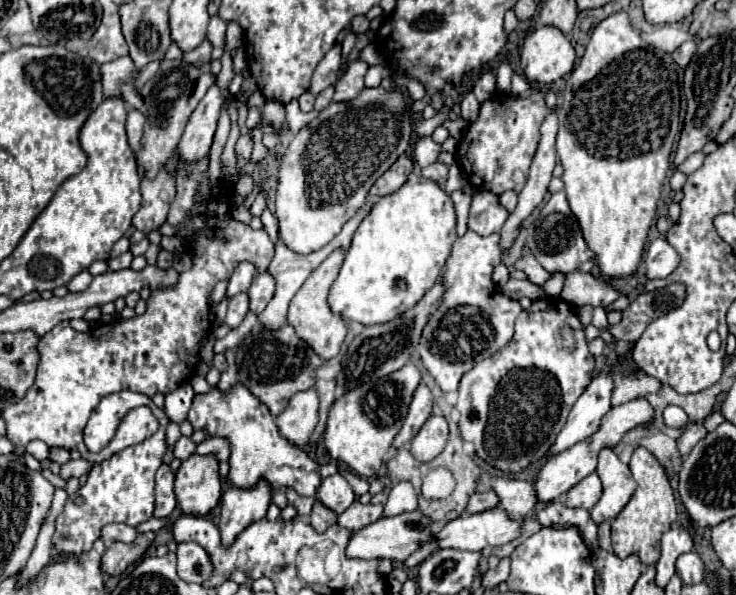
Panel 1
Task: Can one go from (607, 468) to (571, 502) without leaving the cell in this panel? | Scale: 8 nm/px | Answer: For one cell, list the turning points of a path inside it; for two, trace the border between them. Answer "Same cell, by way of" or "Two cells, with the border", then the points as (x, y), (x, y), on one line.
Two cells, with the border (590, 511), (592, 511), (592, 508), (594, 508), (594, 506), (596, 506), (603, 492), (601, 480), (598, 474), (596, 474), (596, 471)

